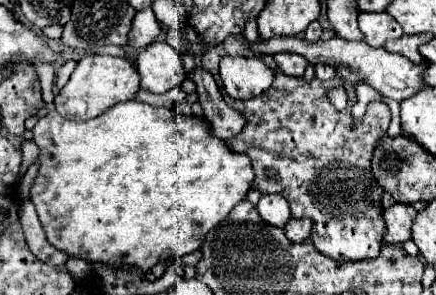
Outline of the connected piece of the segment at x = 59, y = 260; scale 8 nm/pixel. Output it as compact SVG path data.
M28 199L28 201L22 201L22 207L20 207L20 223L22 223L22 231L24 231L24 239L30 247L30 251L44 263L48 265L64 265L68 261L68 257L58 251L56 247L52 247L48 241L46 241L46 235L44 235L44 229L38 221L38 215L36 215L36 207L34 203Z

